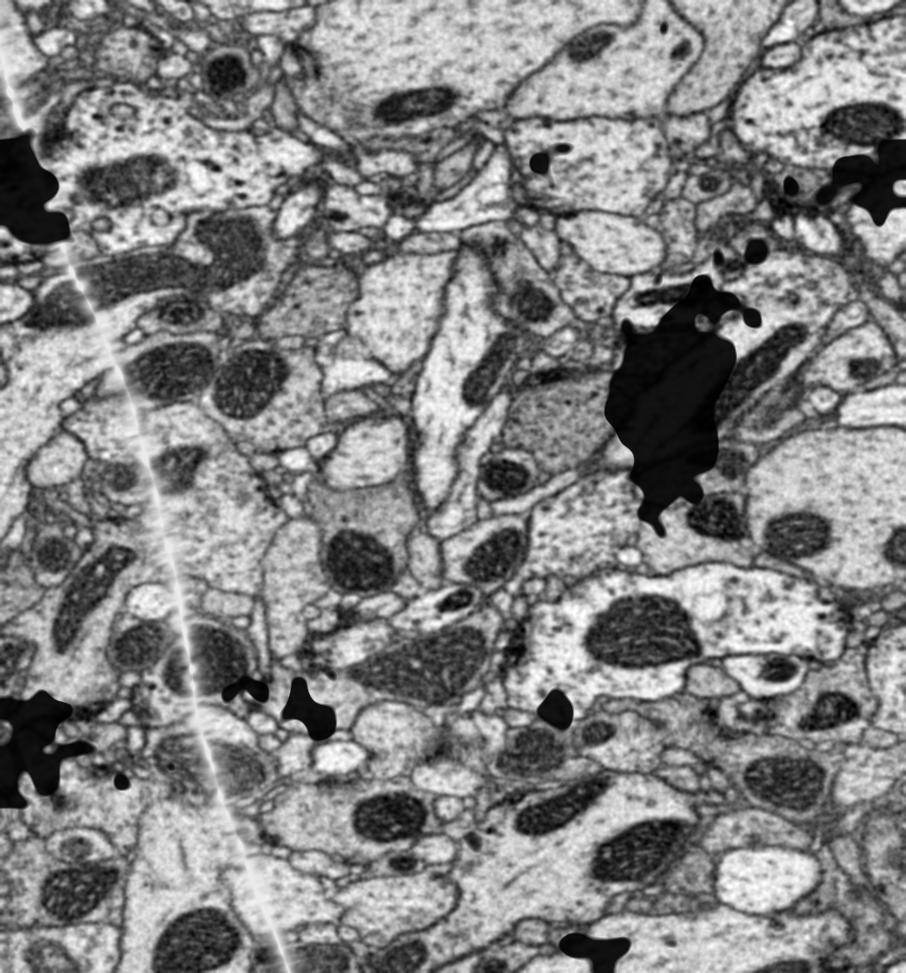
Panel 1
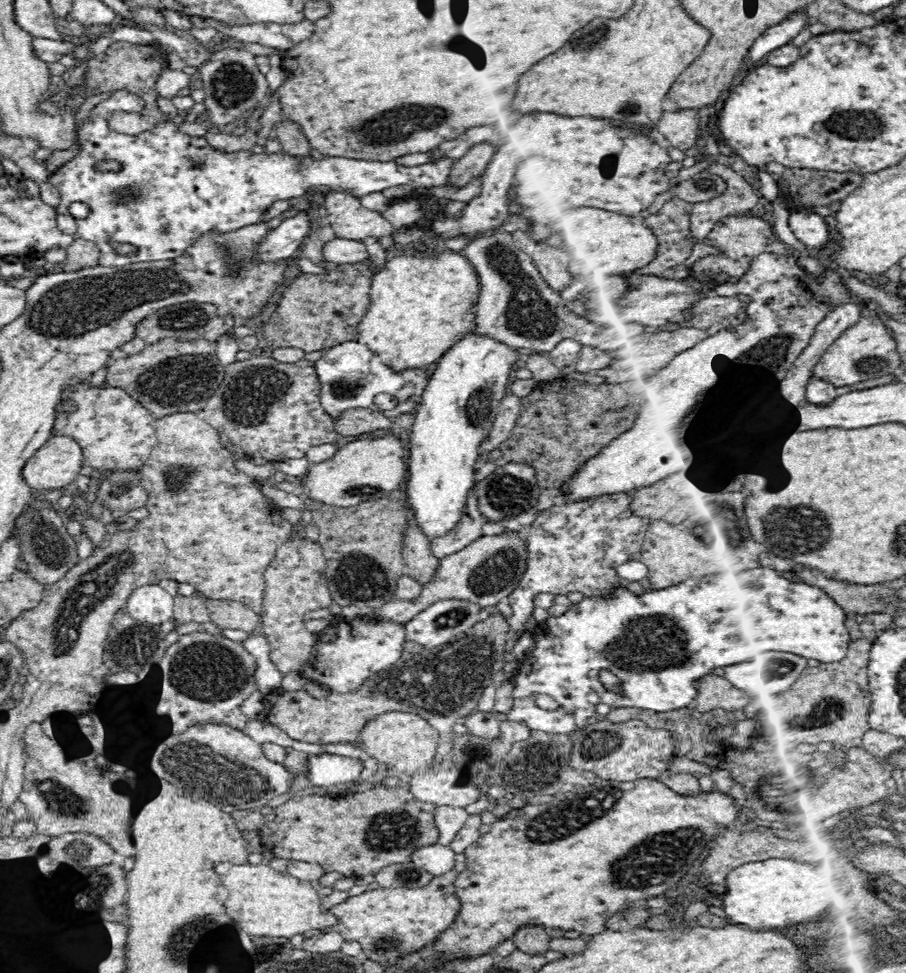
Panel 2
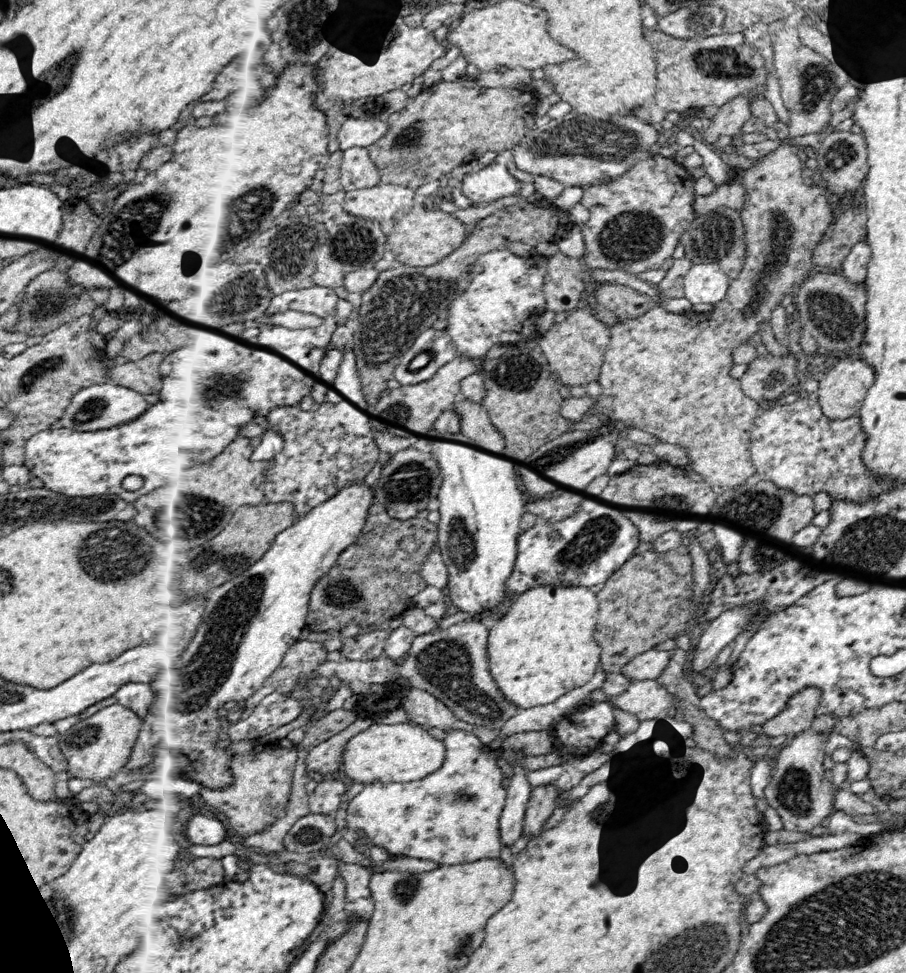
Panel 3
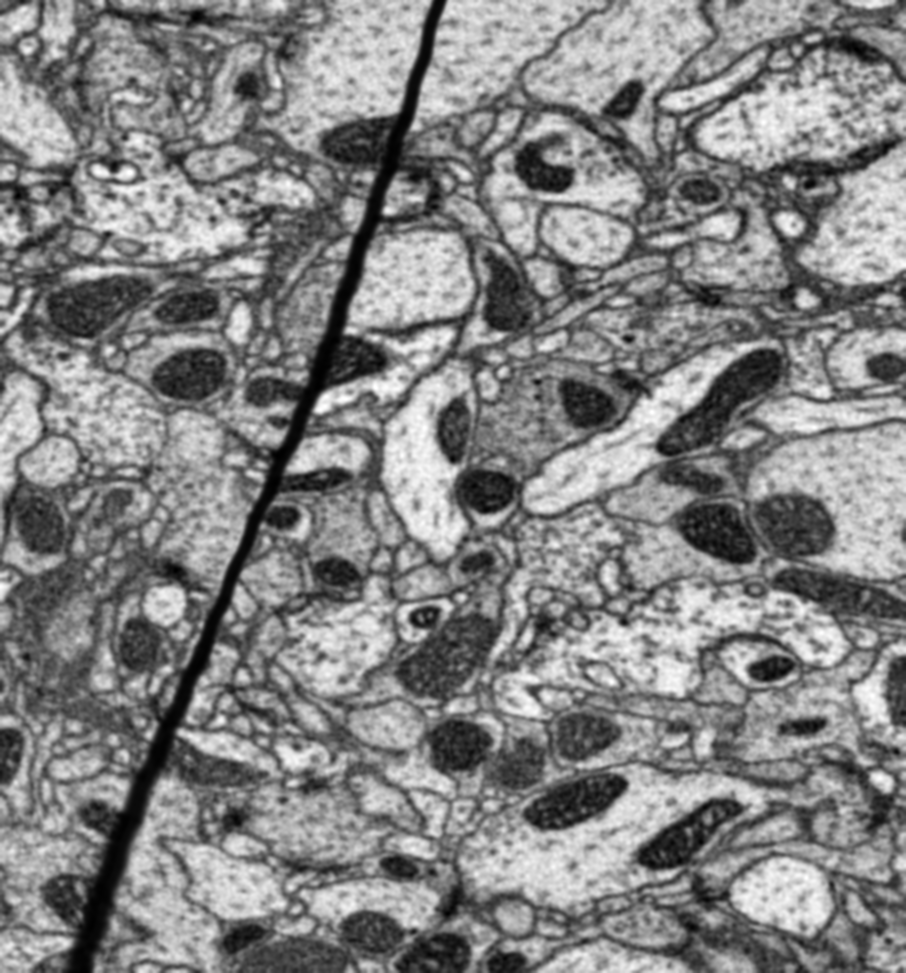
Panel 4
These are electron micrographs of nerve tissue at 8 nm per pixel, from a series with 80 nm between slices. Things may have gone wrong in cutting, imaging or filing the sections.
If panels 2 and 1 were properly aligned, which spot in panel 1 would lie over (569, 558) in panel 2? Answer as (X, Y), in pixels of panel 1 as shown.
(564, 546)

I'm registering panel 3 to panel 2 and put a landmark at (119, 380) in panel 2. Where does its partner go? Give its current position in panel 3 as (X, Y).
(803, 496)

